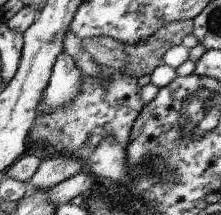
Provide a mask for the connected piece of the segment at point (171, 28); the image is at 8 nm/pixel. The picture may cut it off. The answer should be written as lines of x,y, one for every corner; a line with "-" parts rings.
192,20
175,21
164,25
158,32
148,37
144,43
137,45
124,44
116,39
102,36
86,37
82,41
85,51
102,67
112,67
121,70
124,74
141,77
152,74
158,66
163,64
163,56
172,47
182,44
185,36
193,34

